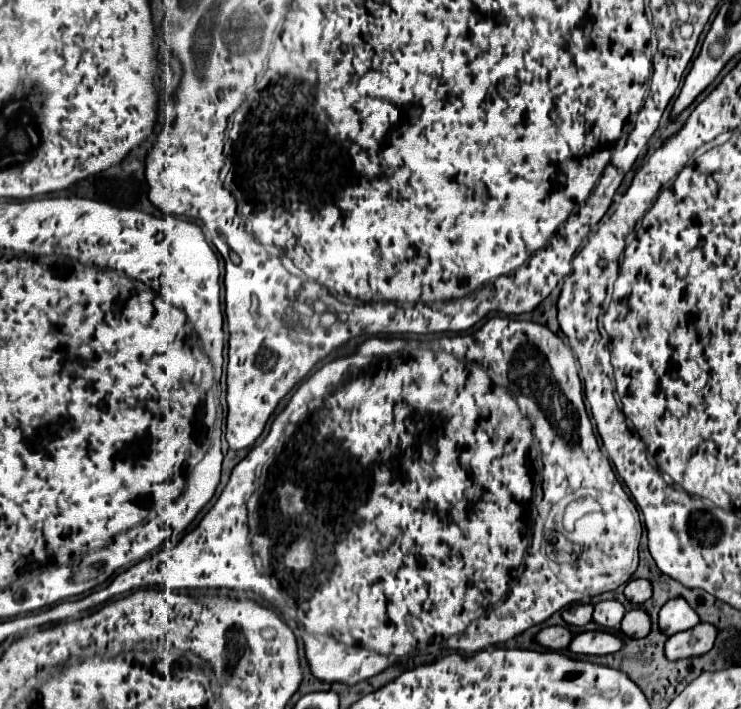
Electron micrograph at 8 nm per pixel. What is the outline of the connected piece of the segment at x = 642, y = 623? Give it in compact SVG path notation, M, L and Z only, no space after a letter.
M635 608L629 610L621 622L621 630L629 636L629 638L645 638L651 630L651 618L643 608Z

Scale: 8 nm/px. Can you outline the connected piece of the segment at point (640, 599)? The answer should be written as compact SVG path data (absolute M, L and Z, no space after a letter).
M637 578L637 580L629 580L625 586L625 596L633 602L633 604L643 604L649 596L653 594L651 582Z

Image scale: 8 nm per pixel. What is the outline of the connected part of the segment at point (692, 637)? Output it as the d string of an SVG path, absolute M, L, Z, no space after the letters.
M697 624L691 630L669 636L665 642L665 656L669 660L681 660L691 656L703 656L715 644L719 630L713 624Z

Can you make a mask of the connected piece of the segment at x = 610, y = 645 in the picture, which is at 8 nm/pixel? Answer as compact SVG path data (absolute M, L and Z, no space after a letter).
M591 630L581 632L573 638L569 644L569 650L575 654L587 654L587 656L599 656L599 654L613 654L623 648L623 640L611 632L603 630Z

